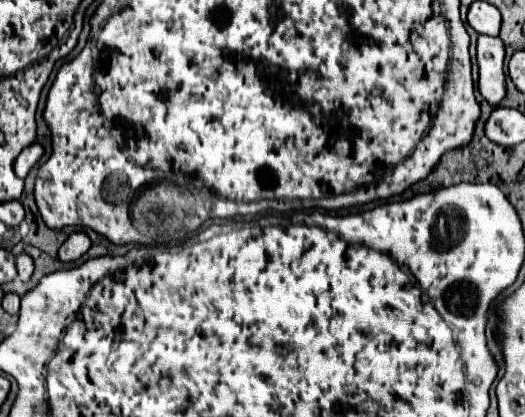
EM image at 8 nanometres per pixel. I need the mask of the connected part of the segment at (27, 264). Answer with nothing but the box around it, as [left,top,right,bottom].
[17,254,33,282]

